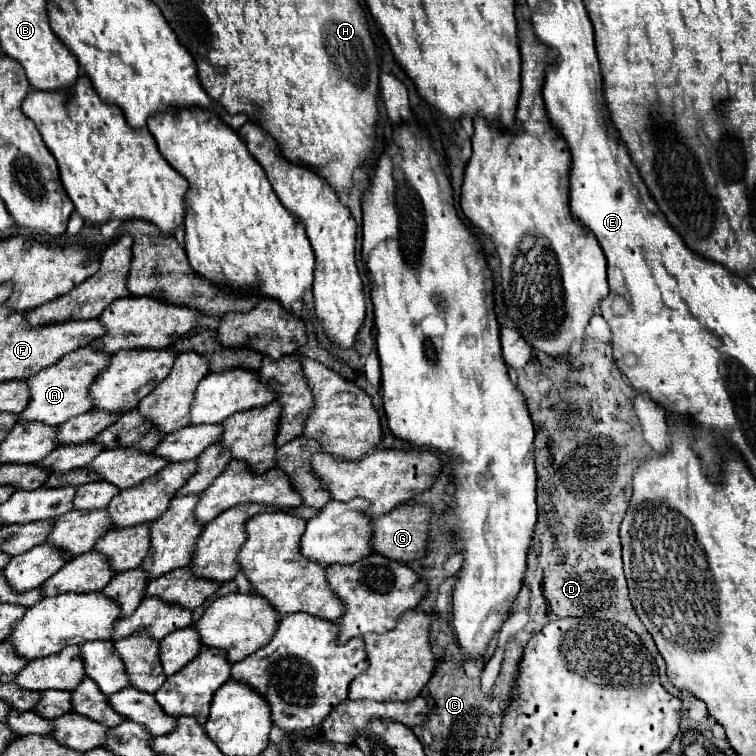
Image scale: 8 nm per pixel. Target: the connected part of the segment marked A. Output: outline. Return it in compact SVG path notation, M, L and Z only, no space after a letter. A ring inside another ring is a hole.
M79 347L77 351L61 357L55 365L43 369L41 373L33 375L27 379L29 387L29 403L27 407L17 415L17 421L29 423L29 421L39 421L47 423L51 427L59 427L71 417L77 417L81 413L91 411L93 403L89 399L89 385L93 379L99 375L109 365L109 355L101 353L95 347Z

